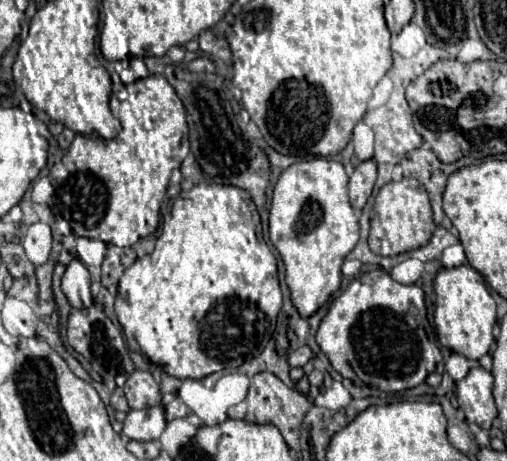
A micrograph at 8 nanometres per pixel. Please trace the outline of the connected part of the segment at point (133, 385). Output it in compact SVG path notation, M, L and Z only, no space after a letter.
M136 370L128 378L128 382L124 386L124 394L126 394L126 400L128 400L128 404L130 404L132 410L162 406L160 386L152 378L152 374L144 372L144 370Z

